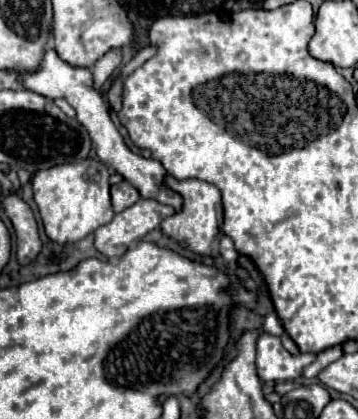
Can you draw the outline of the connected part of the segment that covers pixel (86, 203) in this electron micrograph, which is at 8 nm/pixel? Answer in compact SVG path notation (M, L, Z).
M87 158L85 162L61 164L47 170L39 170L33 176L31 184L45 232L53 242L79 242L87 234L95 232L99 226L111 222L115 216L109 196L109 170L99 160Z

